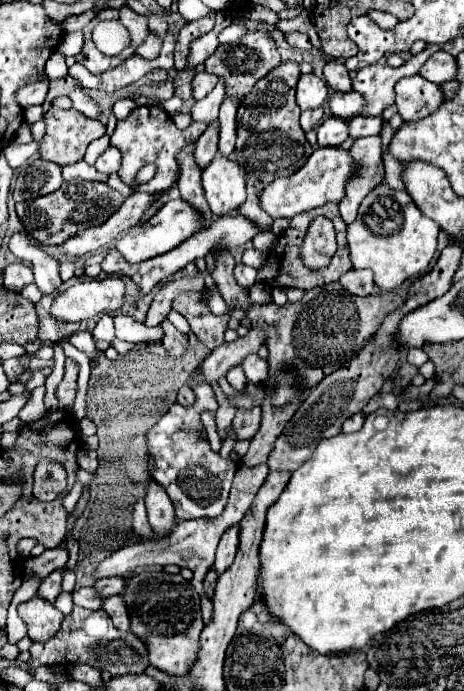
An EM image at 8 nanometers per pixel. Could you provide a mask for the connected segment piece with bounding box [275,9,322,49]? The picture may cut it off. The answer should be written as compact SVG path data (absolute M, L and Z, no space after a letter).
M304 9L296 18L279 20L275 26L283 33L297 31L306 34L314 48L321 49L322 47L314 19L309 10Z

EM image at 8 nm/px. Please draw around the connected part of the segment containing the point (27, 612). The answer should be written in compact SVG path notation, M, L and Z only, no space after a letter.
M34 596L32 600L18 606L18 614L28 626L28 638L32 642L48 642L64 620L62 612L54 608L52 602Z

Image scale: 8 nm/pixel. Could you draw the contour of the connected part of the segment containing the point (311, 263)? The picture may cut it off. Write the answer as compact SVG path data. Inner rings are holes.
M316 216L302 244L302 260L308 268L322 268L336 252L334 226L326 216Z

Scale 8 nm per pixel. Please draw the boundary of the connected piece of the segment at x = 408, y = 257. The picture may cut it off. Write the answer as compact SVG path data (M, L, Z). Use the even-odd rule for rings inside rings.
M380 184L362 200L358 218L348 226L350 260L356 270L370 268L374 272L374 284L380 290L390 292L408 278L426 272L436 252L438 232L438 224L416 208L408 192L398 192L388 184Z

